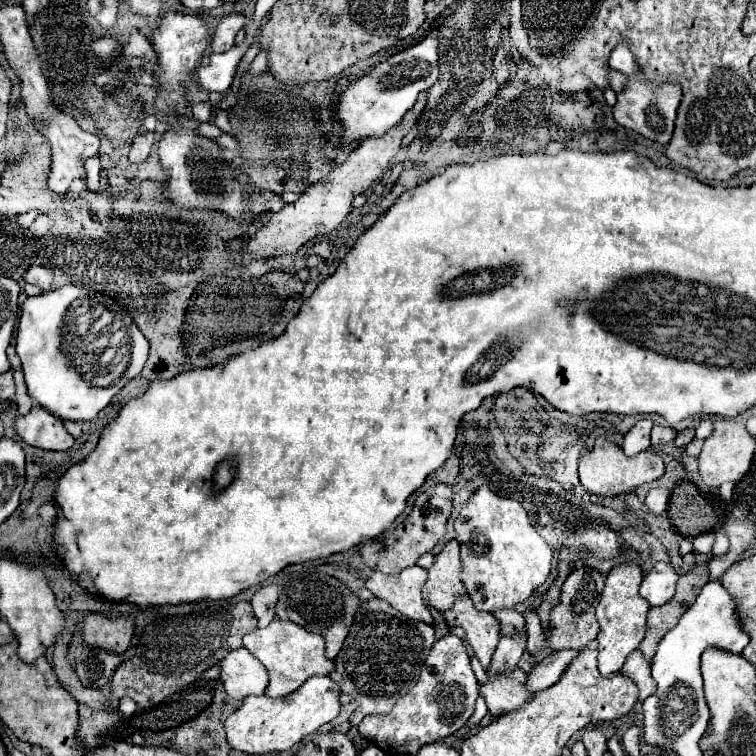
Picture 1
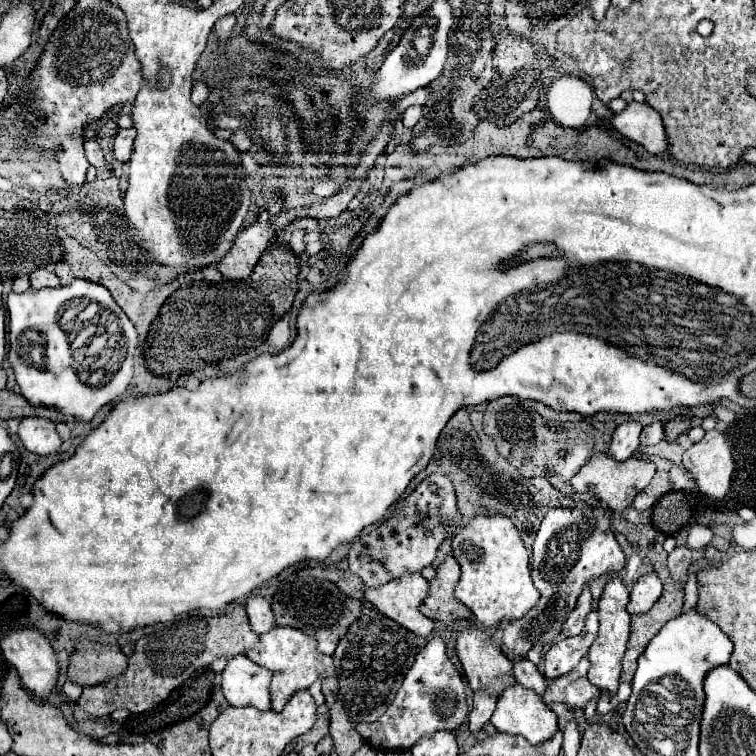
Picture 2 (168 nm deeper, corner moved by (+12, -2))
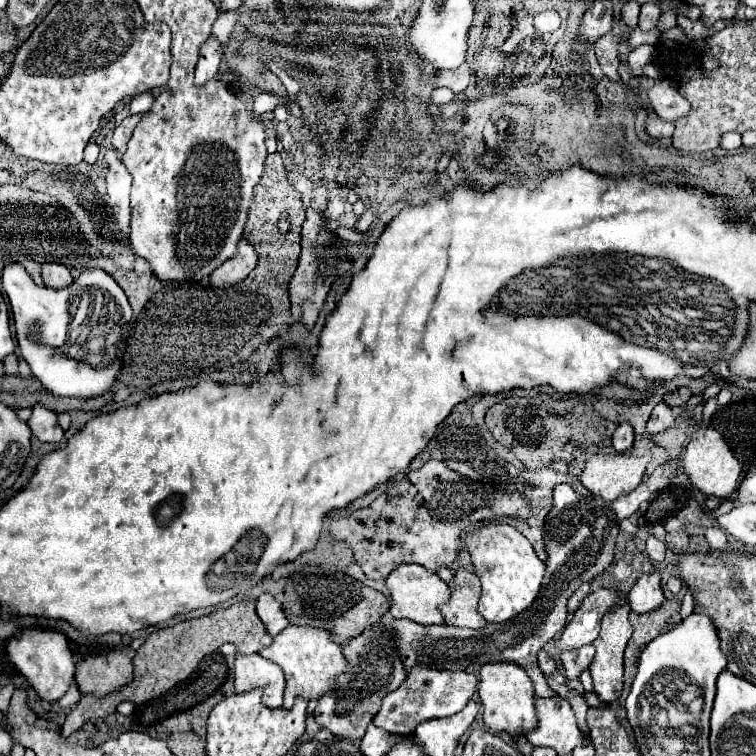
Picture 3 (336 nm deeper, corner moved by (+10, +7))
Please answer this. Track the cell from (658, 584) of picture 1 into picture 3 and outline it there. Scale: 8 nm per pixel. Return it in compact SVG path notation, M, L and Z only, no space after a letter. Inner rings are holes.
M646 573L642 575L636 585L632 587L630 595L630 609L634 613L652 613L656 611L666 599L660 587L660 575L658 573Z

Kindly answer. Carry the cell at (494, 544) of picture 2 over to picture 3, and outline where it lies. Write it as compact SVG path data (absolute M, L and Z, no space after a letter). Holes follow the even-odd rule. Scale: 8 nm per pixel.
M484 523L484 527L476 527L466 535L466 549L482 583L478 611L488 623L506 623L534 603L542 587L546 565L516 527L508 523Z

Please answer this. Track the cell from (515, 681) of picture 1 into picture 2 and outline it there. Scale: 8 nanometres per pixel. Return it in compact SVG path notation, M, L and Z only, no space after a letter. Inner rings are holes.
M512 684L512 688L506 688L500 696L498 696L498 704L496 704L496 710L492 714L492 726L498 730L498 732L508 732L508 734L520 734L524 736L530 744L540 744L548 738L554 736L556 728L558 728L558 718L556 714L546 706L542 704L542 698L530 690L530 688L524 688L522 684Z

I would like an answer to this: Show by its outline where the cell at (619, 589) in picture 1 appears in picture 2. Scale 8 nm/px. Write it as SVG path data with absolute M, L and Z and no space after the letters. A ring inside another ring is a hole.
M612 578L606 582L604 592L598 600L598 616L600 616L600 630L596 640L592 642L588 650L590 658L590 670L588 670L588 680L598 686L604 692L616 692L618 682L620 682L620 672L622 672L622 656L626 652L628 636L630 636L630 614L626 610L628 604L628 588L622 578Z

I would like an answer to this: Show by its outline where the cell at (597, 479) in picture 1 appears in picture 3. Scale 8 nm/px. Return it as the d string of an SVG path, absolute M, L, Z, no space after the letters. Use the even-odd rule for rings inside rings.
M596 453L586 461L580 481L594 497L614 501L618 495L630 493L642 483L648 461L650 455Z

